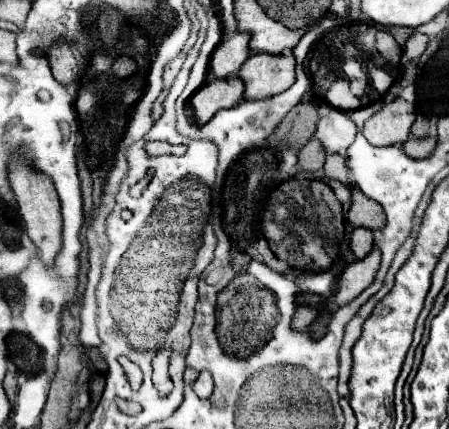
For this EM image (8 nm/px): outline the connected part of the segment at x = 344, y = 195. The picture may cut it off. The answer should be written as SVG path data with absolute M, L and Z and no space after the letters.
M324 179L324 183L336 193L336 199L342 203L342 209L346 211L350 207L350 191L348 191L348 187L344 183L340 183L340 181L334 181L334 179Z

